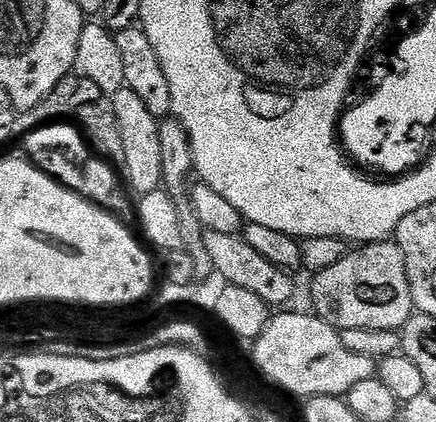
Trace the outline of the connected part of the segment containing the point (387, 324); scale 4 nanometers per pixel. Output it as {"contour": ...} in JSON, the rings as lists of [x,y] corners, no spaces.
{"contour":[[[393,241],[366,243],[343,252],[342,257],[328,271],[313,274],[310,285],[310,301],[314,304],[313,312],[339,331],[355,329],[356,331],[398,331],[406,320],[415,312],[412,291],[404,267],[404,255]]]}

